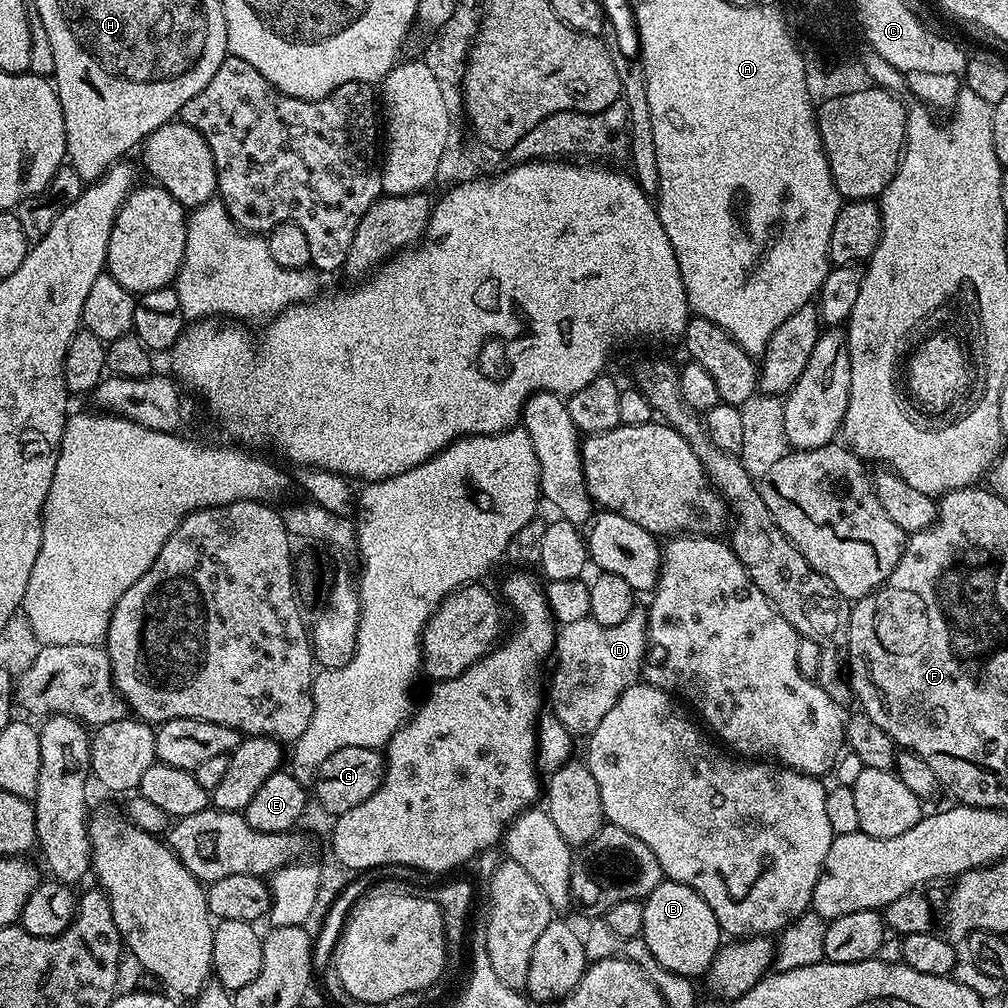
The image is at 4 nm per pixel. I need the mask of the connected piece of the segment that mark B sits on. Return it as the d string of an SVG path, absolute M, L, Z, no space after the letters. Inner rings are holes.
M667 878L643 901L644 930L642 939L652 959L679 976L703 977L712 967L722 943L722 933L714 910L690 886Z

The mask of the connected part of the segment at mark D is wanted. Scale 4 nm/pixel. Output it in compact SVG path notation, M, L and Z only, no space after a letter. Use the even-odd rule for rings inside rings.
M633 607L631 614L626 618L622 618L622 622L618 622L618 626L602 626L597 620L591 618L582 622L570 622L563 625L557 631L556 643L554 645L554 661L556 665L552 668L552 706L550 712L556 716L557 722L561 723L572 734L584 732L583 734L591 734L598 726L598 722L602 722L602 718L606 718L606 714L610 714L610 710L614 706L614 702L618 702L618 698L622 698L622 694L626 694L626 690L631 684L637 683L641 679L642 669L644 667L644 653L648 650L648 614L643 607Z

